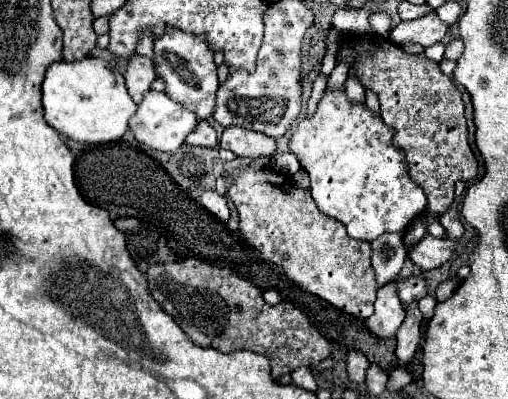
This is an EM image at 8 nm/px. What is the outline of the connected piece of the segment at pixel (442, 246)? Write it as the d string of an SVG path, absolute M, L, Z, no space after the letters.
M425 236L421 242L417 242L417 246L413 246L413 250L407 252L407 256L421 270L431 270L447 262L453 250L457 248L457 244L459 242L449 242L447 238Z

